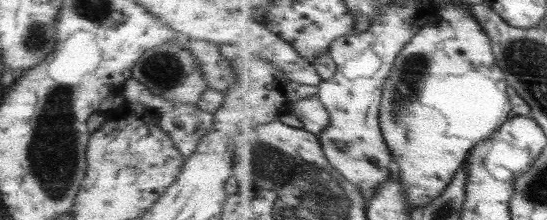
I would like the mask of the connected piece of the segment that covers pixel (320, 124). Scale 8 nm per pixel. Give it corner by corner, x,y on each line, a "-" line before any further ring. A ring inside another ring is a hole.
319,93
290,104
285,111
300,116
306,125
306,129
318,135
327,130
331,122
329,109
322,101

